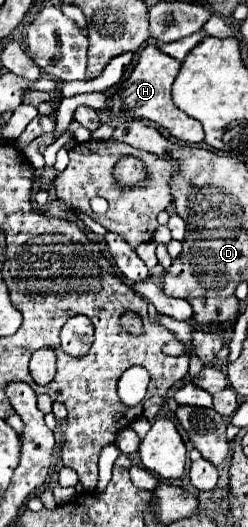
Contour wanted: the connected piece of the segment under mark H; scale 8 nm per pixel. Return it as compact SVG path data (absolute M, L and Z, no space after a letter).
M156 45L144 47L136 67L130 73L130 77L126 81L122 81L120 89L116 89L116 93L110 97L108 111L112 115L126 115L126 117L132 117L132 119L154 121L156 125L168 129L176 139L180 139L184 143L190 143L190 145L202 143L204 141L202 125L196 119L190 119L186 113L182 113L172 103L172 97L170 97L170 87L174 83L174 77L178 75L180 65L182 65L180 61L176 61L170 55L166 55Z

